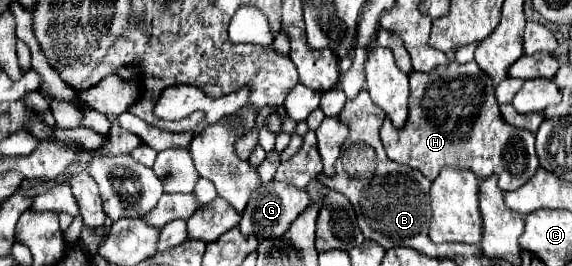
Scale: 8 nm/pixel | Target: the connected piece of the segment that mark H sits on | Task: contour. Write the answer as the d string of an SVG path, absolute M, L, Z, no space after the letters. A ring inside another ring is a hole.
M451 62L449 66L435 68L431 72L411 72L411 94L409 94L409 120L403 128L393 128L391 120L385 118L381 126L381 142L385 146L385 152L391 160L399 164L413 166L423 172L429 180L435 180L443 166L463 166L475 172L477 178L487 178L491 174L497 174L501 178L501 190L509 192L519 186L523 186L539 168L537 152L535 152L535 134L523 128L509 126L501 112L499 102L495 98L495 88L491 78L477 66L477 62L457 64ZM441 76L457 76L451 82L441 82Z

